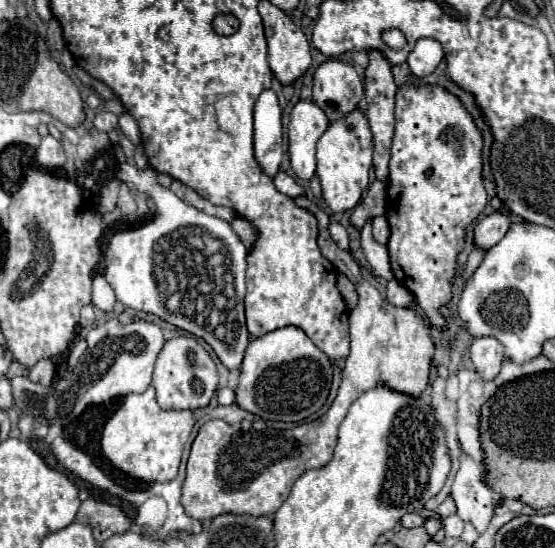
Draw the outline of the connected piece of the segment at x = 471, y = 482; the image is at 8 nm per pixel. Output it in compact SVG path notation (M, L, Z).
M461 458L461 468L455 476L451 498L455 500L461 520L471 522L477 532L483 532L489 526L495 510L493 492L485 484L485 474L477 470L471 458Z

